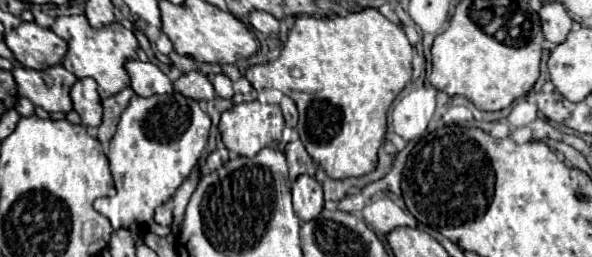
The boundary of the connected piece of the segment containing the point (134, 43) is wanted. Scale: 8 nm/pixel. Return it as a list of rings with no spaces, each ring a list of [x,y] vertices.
[[[60,16],[52,30],[68,42],[68,52],[62,60],[62,66],[76,74],[78,78],[94,78],[98,82],[98,94],[102,98],[114,96],[120,90],[124,90],[130,84],[130,76],[126,72],[126,62],[138,60],[136,50],[138,50],[138,40],[132,30],[124,28],[122,24],[114,22],[104,28],[92,28],[86,20],[86,16]]]

